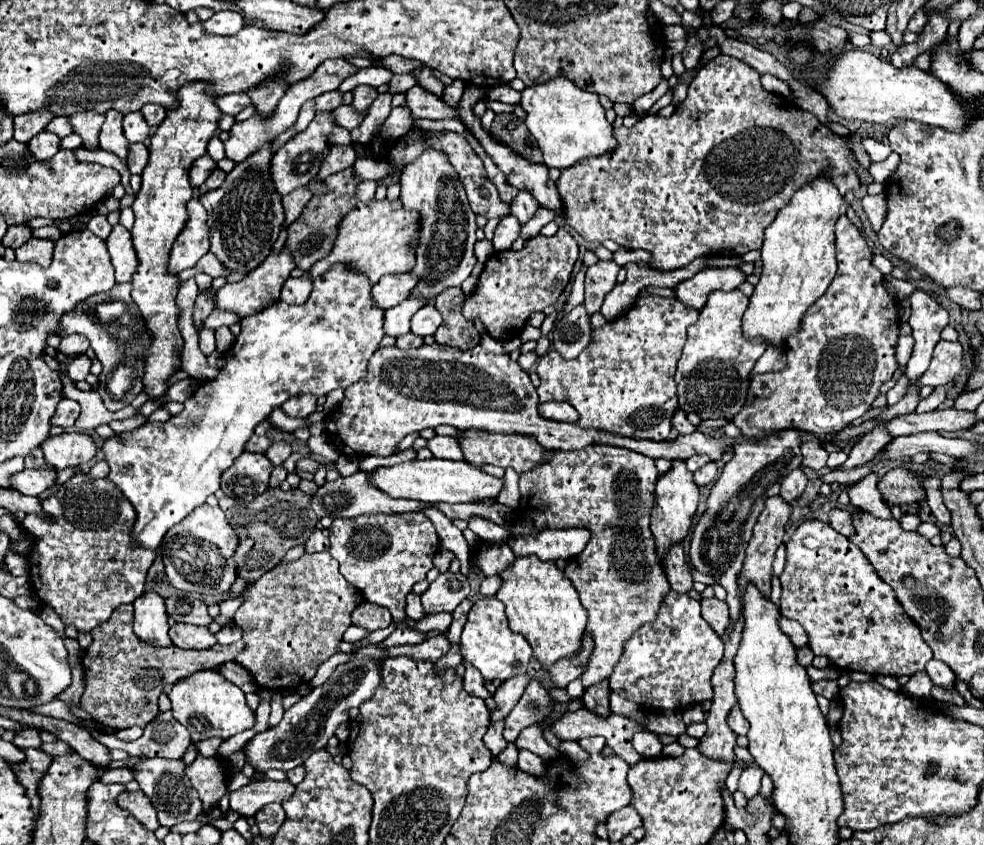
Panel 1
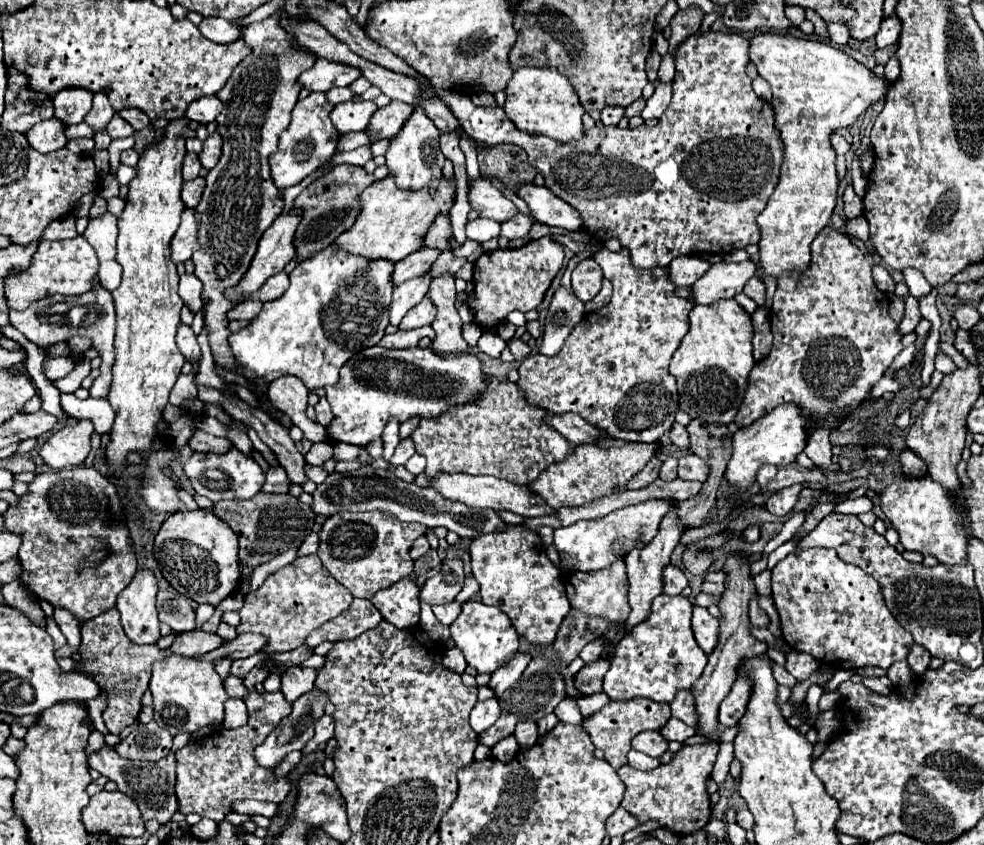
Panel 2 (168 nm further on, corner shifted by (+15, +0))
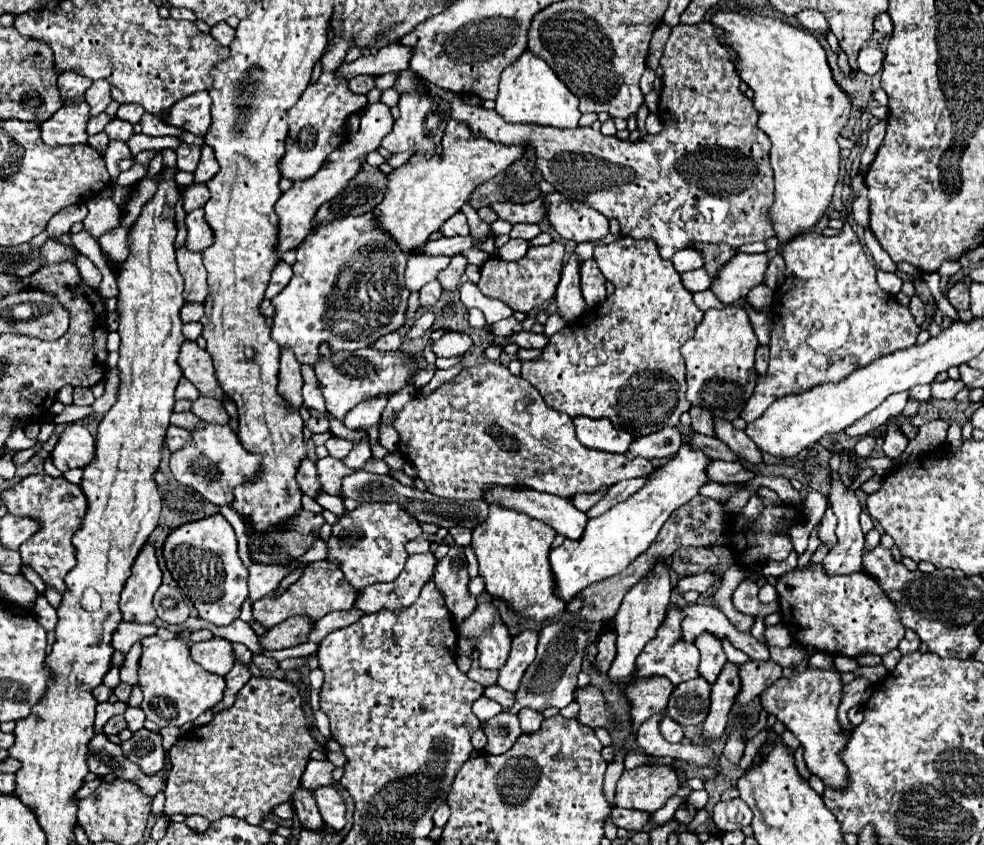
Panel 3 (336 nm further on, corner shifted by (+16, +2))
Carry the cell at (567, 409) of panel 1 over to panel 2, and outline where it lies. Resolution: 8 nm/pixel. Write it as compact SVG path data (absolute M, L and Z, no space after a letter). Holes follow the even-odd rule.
M547 410L543 420L545 424L553 426L557 432L561 432L561 436L565 436L573 444L591 444L597 438L605 436L603 430L587 424L581 416L575 416L575 414L557 414Z

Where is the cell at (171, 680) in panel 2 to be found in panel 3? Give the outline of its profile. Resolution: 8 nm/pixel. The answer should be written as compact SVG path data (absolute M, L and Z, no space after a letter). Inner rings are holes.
M148 636L140 640L142 644L142 656L140 656L140 664L138 664L138 686L142 690L142 704L140 708L144 710L146 718L156 722L160 728L164 726L184 726L186 722L194 722L202 712L206 712L208 708L216 706L222 696L224 696L224 678L206 672L200 664L196 664L190 656L190 644L184 640L162 640L158 636Z

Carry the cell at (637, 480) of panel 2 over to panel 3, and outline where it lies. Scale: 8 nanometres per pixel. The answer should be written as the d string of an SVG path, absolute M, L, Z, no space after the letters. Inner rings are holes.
M600 490L600 492L594 492L594 494L576 494L576 496L572 498L572 504L574 504L578 510L588 512L588 508L592 508L604 494L606 494L606 490Z

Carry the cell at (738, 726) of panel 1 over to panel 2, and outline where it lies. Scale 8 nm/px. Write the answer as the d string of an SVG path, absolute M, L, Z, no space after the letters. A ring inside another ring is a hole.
M745 674L737 676L731 692L721 702L721 708L719 708L719 724L723 728L731 728L731 726L735 726L739 722L739 718L745 714L749 694L751 694L751 686L749 686L747 676Z

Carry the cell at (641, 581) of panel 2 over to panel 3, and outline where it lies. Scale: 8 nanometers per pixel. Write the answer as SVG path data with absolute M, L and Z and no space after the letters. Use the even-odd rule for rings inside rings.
M662 562L656 564L656 568L644 578L640 580L636 586L632 586L628 590L628 594L624 596L620 610L614 618L614 630L618 634L618 654L608 670L608 678L616 684L616 678L620 678L620 682L624 682L624 678L628 678L628 674L632 674L632 670L636 670L636 658L640 654L640 650L646 646L646 642L650 642L656 636L656 630L660 628L660 622L664 622L666 616L666 608L670 606L670 578L668 578L668 570Z

